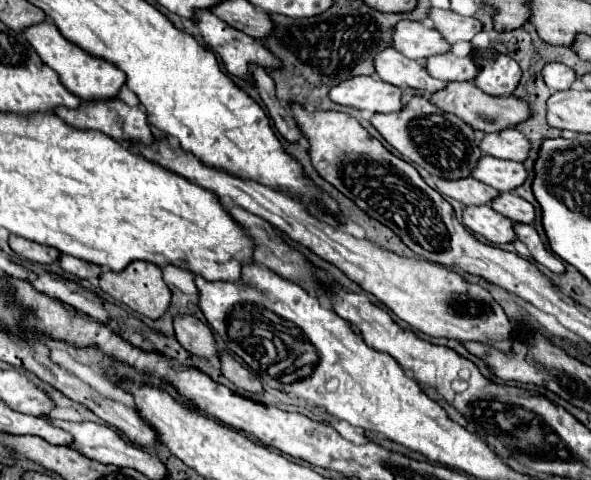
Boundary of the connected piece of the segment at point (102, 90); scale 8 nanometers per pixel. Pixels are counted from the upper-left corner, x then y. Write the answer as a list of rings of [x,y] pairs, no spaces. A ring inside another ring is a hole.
[[[50,19],[38,25],[30,25],[22,33],[28,39],[28,43],[34,47],[34,51],[40,55],[40,59],[60,75],[62,85],[84,101],[112,99],[126,81],[124,73],[118,67],[112,67],[112,63],[108,63],[106,59],[94,59],[94,55],[88,55],[88,51],[80,51],[80,47],[76,47],[74,43],[68,43],[68,39],[60,35],[60,31],[54,27]]]

